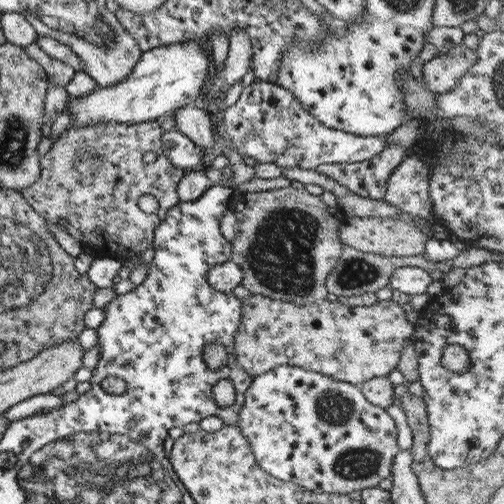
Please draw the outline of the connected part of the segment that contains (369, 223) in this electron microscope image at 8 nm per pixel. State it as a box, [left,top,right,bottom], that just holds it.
[337,217,429,257]

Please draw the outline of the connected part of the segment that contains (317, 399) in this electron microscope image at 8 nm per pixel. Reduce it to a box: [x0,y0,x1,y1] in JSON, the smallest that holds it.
[235,365,399,494]

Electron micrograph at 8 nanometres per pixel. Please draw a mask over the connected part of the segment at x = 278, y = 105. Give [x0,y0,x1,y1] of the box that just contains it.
[213,81,388,169]

